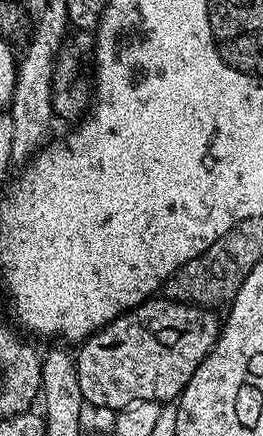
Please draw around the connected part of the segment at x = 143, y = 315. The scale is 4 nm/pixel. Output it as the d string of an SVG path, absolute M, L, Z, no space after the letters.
M152 298L146 300L144 304L139 304L132 308L130 312L119 316L115 320L109 321L105 327L88 336L86 340L78 345L79 352L75 356L75 369L77 370L77 382L81 382L81 394L84 401L88 405L91 404L95 408L111 408L110 410L118 410L129 406L129 402L134 400L157 400L166 402L166 400L174 401L182 394L183 388L189 382L189 378L193 378L193 374L197 370L197 366L209 355L212 346L217 342L219 337L219 329L221 327L220 317L215 317L216 313L209 308L200 308L198 304L180 304L179 301L170 298Z

